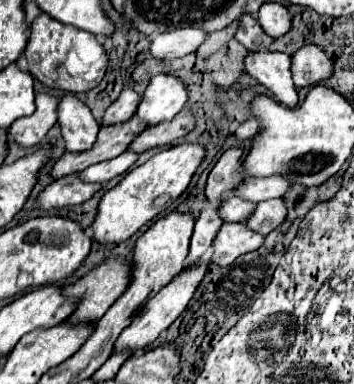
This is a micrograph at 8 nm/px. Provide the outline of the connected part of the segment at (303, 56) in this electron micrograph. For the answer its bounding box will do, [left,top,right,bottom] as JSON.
[292,44,332,88]

